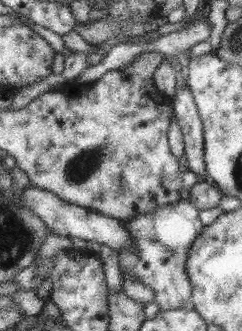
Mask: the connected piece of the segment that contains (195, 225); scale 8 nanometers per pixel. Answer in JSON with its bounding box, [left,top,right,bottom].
[118,199,203,310]

